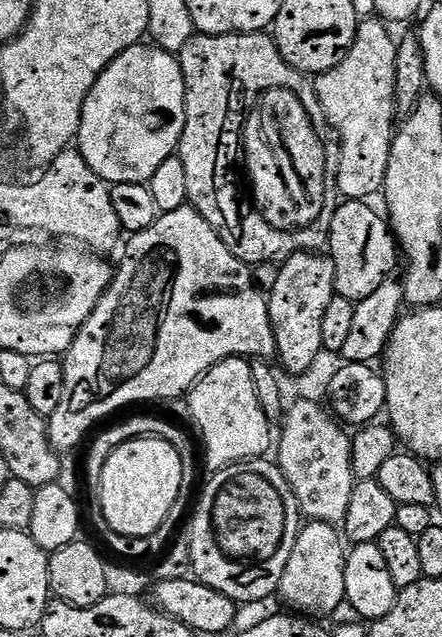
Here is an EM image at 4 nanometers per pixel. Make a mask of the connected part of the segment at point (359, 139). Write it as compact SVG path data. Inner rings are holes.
M371 17L357 25L356 39L342 64L319 75L314 82L318 106L340 133L340 175L336 182L348 200L368 200L371 194L379 195L383 191L394 123L398 118L394 74L397 39L392 38L388 31L391 29L379 17Z

